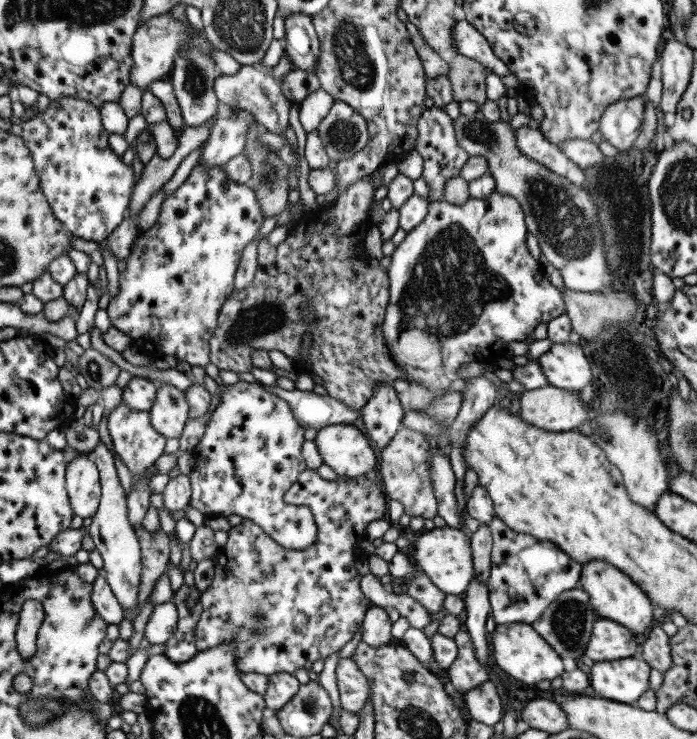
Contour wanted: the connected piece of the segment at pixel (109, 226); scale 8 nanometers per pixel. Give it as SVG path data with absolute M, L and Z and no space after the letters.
M75 96L51 100L49 106L22 123L21 138L31 153L41 192L69 236L99 242L126 216L135 184L133 171L111 152L99 110Z

